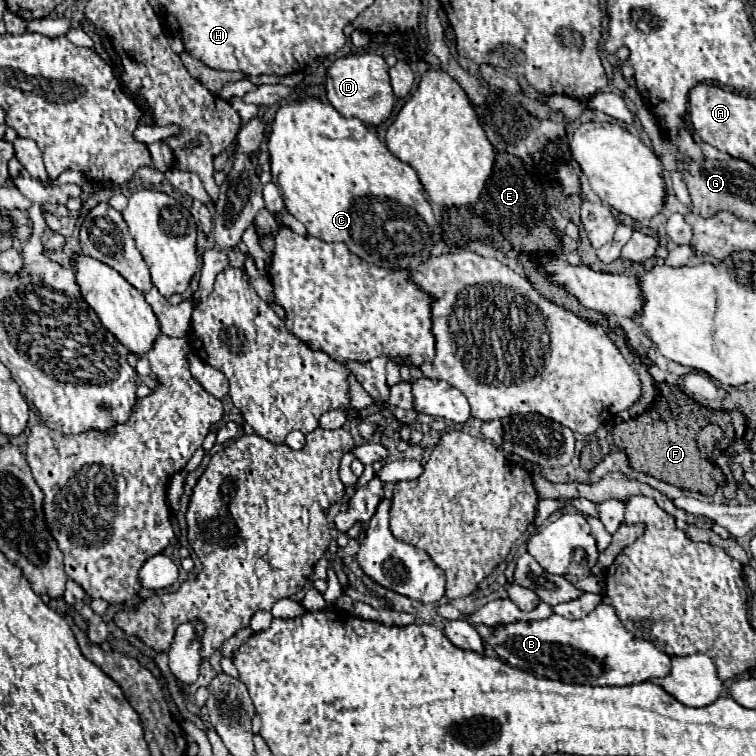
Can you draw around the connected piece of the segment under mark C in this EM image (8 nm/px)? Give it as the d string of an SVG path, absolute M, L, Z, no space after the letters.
M317 98L281 104L271 136L271 174L283 194L287 212L303 222L311 236L323 242L343 242L353 254L383 268L415 268L441 242L441 226L423 196L417 172L389 152L389 148L357 118L343 118L331 104Z

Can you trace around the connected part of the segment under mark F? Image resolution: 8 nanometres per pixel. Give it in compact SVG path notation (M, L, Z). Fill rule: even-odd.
M657 384L657 390L659 390L657 398L651 402L651 406L643 414L627 422L627 430L613 430L613 440L615 440L613 446L623 448L627 452L631 468L651 474L683 490L713 496L726 476L720 468L715 466L715 460L707 460L699 452L697 432L703 428L703 408L699 406L699 414L697 414L697 402L681 394L679 390L677 394L673 394L669 384L661 384L661 386ZM665 394L673 396L673 402L677 402L677 410L671 412L669 402L663 398ZM681 412L687 412L687 414L681 414Z

